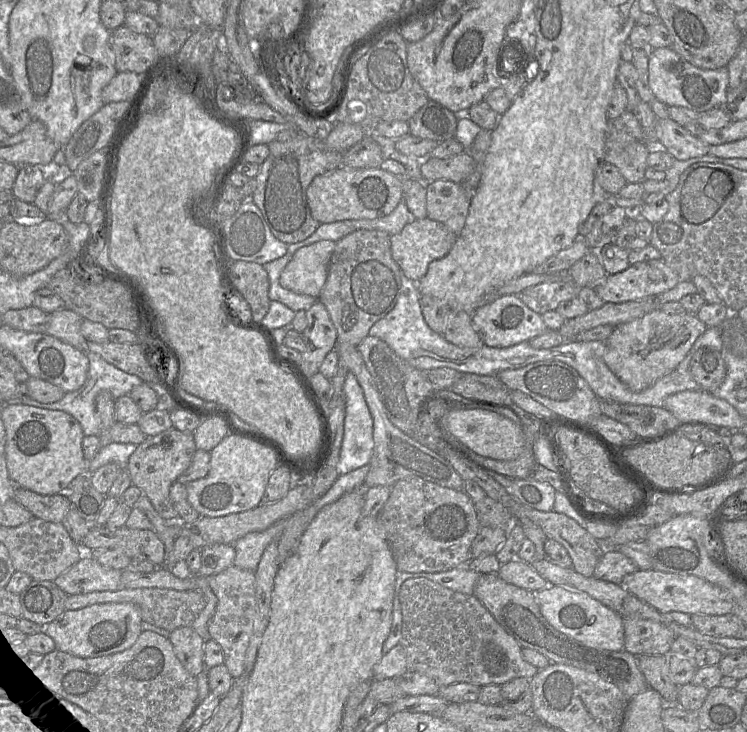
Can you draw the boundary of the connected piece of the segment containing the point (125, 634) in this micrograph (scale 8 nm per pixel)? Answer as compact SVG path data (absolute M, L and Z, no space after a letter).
M100 603L77 610L65 610L52 622L42 625L42 633L50 636L56 650L81 658L95 658L130 648L142 632L142 618L131 603Z

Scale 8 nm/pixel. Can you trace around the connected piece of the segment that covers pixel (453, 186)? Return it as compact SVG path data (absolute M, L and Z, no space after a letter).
M436 180L427 184L427 217L443 224L458 236L462 231L469 212L473 191L468 191L461 183Z

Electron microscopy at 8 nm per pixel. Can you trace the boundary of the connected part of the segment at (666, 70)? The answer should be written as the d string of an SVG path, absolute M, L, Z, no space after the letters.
M672 48L650 50L648 84L657 100L667 106L686 107L697 112L725 107L729 92L728 68L702 69L686 61Z

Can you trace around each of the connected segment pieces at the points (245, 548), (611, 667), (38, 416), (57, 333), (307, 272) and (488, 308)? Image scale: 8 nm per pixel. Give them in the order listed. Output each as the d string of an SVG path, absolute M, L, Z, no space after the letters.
M280 520L266 530L251 532L238 539L233 546L236 552L234 564L255 572L265 548L272 541L278 540L283 530L284 520Z
M498 573L481 574L473 595L522 648L543 654L550 663L570 665L597 674L617 686L629 699L649 687L633 654L626 650L610 651L587 646L559 632L543 617L535 593L506 583Z
M23 404L4 405L1 418L6 432L5 458L15 485L41 495L60 494L87 468L80 423L70 414Z
M57 310L50 314L45 333L86 352L88 341L81 333L82 321L83 318L72 310Z
M321 240L299 248L280 275L280 285L298 294L318 298L326 282L336 242Z
M503 295L481 305L471 314L471 322L483 344L495 348L506 348L529 341L547 330L542 316L528 308L518 295Z

